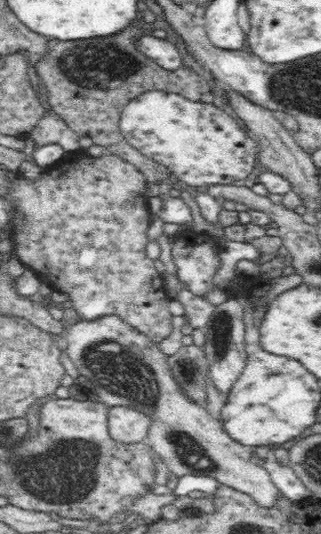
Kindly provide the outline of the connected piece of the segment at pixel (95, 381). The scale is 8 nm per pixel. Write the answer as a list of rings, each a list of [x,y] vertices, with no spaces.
[[[114,315],[80,321],[68,328],[64,338],[70,360],[79,370],[79,375],[91,384],[84,387],[73,381],[68,387],[69,398],[100,400],[109,406],[138,404],[134,408],[146,412],[153,420],[146,440],[174,476],[210,476],[228,488],[247,494],[260,508],[276,506],[282,494],[270,474],[254,459],[250,448],[236,442],[224,430],[220,419],[214,419],[204,406],[185,398],[156,342]]]

